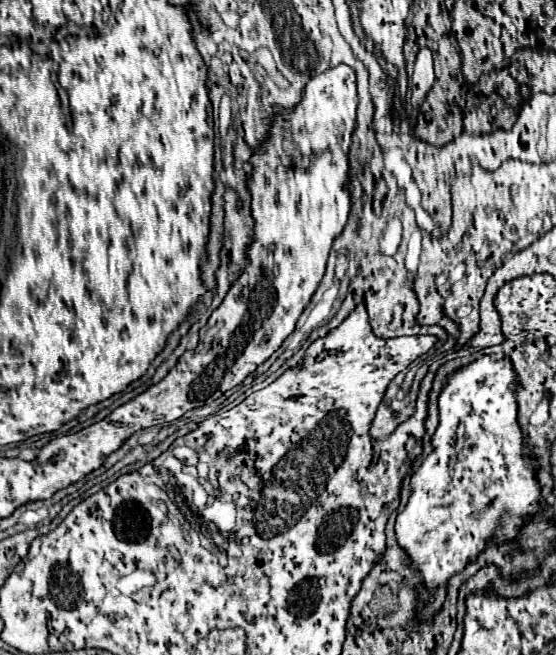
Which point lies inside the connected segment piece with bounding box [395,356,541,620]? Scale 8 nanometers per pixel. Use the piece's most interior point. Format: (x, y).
(478, 482)

